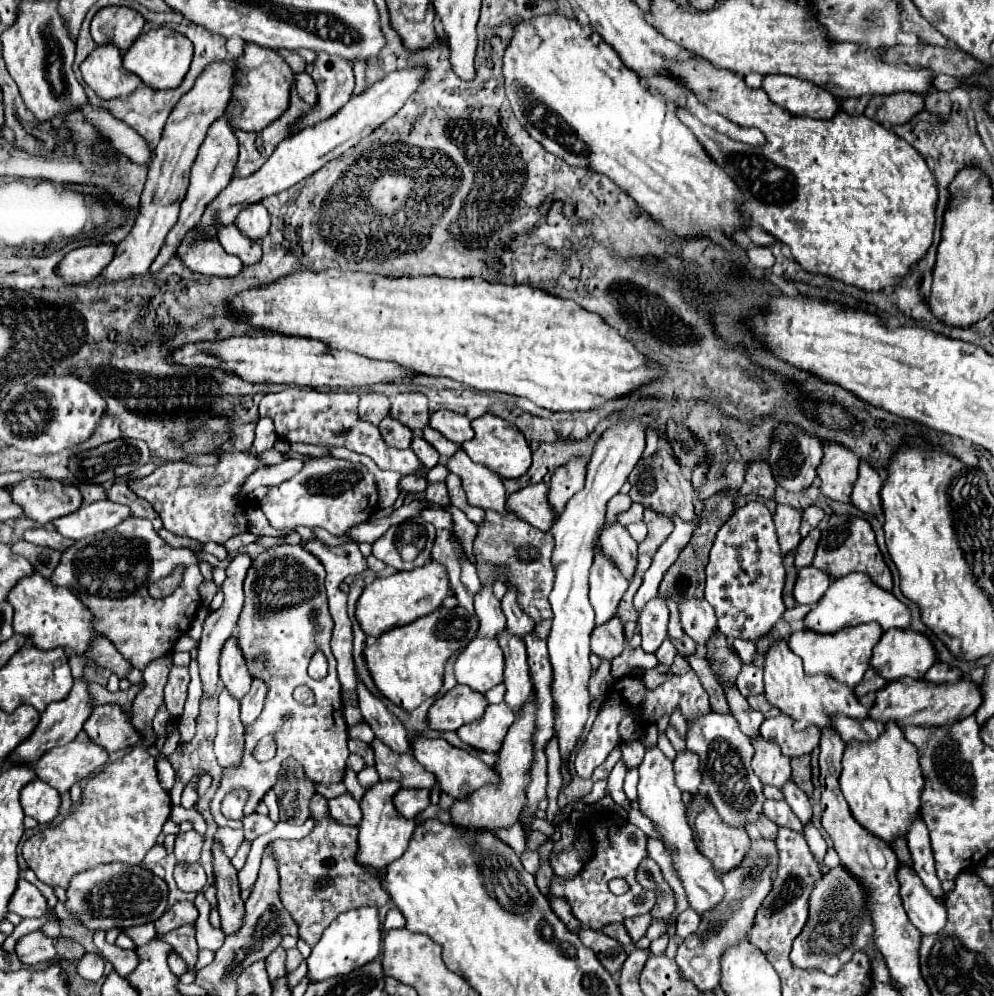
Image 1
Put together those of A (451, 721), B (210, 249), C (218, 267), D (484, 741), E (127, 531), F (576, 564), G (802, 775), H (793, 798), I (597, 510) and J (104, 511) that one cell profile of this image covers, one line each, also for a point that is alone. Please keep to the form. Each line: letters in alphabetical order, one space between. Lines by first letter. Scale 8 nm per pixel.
A
B C
D
E
F I
G
H
J

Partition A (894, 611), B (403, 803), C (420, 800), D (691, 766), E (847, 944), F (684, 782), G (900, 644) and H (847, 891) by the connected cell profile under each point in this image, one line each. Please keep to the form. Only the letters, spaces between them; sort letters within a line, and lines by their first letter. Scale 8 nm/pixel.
A
B C
D F
E H
G

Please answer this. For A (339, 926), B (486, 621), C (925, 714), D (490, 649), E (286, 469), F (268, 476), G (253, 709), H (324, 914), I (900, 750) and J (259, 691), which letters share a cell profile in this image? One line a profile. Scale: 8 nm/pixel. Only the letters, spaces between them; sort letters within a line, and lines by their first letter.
A
B
C
D
E F
G J
H
I

